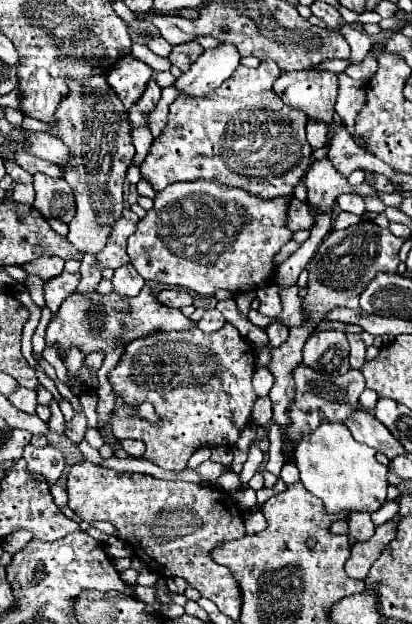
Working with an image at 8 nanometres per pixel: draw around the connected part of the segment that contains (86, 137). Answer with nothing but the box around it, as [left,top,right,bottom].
[21,74,135,294]

